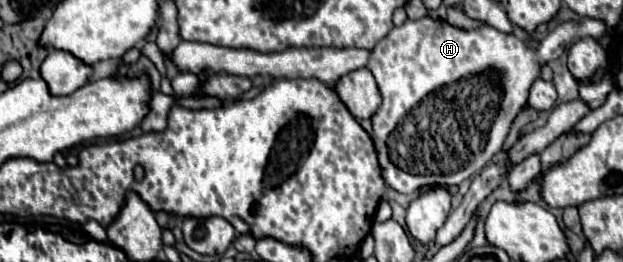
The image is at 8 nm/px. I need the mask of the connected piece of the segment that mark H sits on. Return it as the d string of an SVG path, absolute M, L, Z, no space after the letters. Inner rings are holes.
M431 16L415 22L405 20L403 26L393 28L389 36L371 50L367 64L383 96L371 120L375 132L373 142L385 182L397 192L413 194L425 186L459 186L475 172L481 172L481 168L501 152L515 116L527 104L531 84L541 76L541 68L561 56L565 46L575 40L583 36L601 40L607 34L603 20L581 18L579 22L561 22L539 42L539 48L533 50L515 34L503 34L493 26L461 30ZM483 70L499 72L503 100L483 152L471 156L471 74Z

